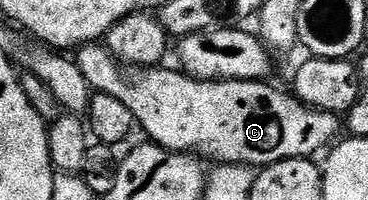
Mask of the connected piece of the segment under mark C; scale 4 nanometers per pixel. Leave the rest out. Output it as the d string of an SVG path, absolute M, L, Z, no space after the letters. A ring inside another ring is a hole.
M101 43L80 46L76 50L75 60L90 89L119 99L119 103L131 111L139 129L149 136L146 138L152 144L170 149L173 153L188 153L201 159L210 157L213 163L222 165L264 167L296 157L316 158L320 149L328 150L338 140L337 132L343 129L343 121L338 114L304 105L292 92L284 93L273 85L265 85L269 83L264 80L203 81L200 77L191 77L184 71L165 69L166 67L126 71L121 62L116 61L111 51Z

